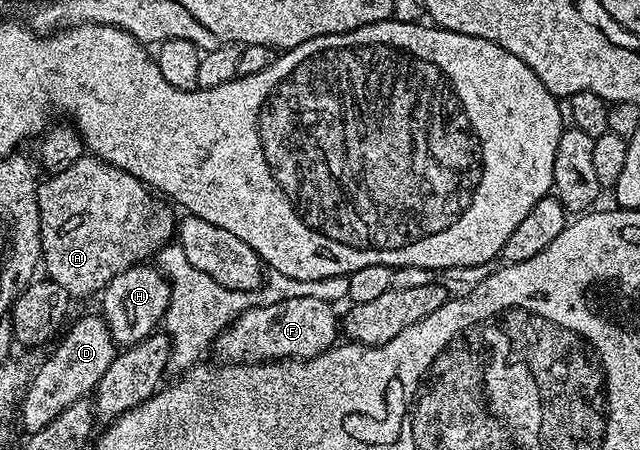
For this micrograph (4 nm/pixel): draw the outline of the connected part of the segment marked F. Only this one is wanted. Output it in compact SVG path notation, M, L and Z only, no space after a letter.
M295 297L290 300L277 301L273 304L250 308L242 313L233 323L225 328L214 342L214 351L221 355L225 364L230 363L263 363L281 359L313 359L324 351L337 346L338 335L337 308L326 301L313 297Z

